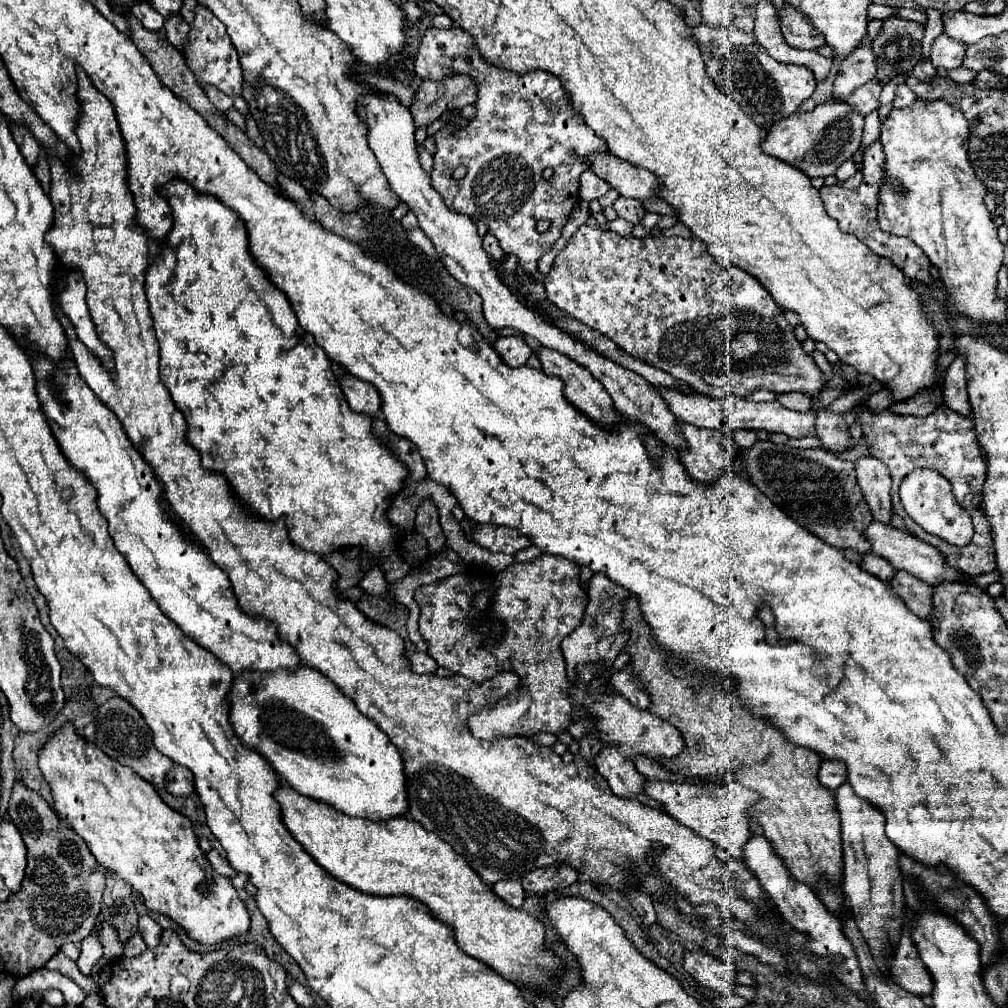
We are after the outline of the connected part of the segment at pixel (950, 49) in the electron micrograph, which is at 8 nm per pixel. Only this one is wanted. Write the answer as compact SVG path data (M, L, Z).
M946 33L934 39L932 43L932 65L934 67L944 67L944 69L956 69L962 65L966 45L962 41L952 41Z

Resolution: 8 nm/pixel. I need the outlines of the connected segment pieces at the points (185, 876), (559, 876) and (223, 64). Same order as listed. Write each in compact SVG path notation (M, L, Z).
M70 723L64 725L38 753L40 769L50 783L54 809L70 823L70 827L86 841L96 861L116 873L124 883L144 897L148 911L156 911L176 921L190 939L202 945L216 945L220 941L244 935L250 929L250 915L238 891L228 877L218 875L206 853L198 847L192 823L186 815L168 807L156 789L132 773L132 769L106 757L96 745L88 743Z
M550 865L544 869L534 869L528 875L524 875L522 885L526 893L550 893L556 889L566 889L578 881L578 871L570 865Z
M196 7L196 19L192 25L192 31L188 35L188 47L184 51L186 57L186 65L194 71L194 75L198 77L198 81L206 83L206 85L214 85L220 91L224 91L228 97L238 97L242 91L242 69L236 57L236 49L224 29L224 25L212 17L212 13L208 13L208 9L204 7Z

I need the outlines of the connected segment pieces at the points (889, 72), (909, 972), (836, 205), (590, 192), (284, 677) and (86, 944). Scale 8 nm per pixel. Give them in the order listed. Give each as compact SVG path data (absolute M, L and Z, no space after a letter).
M890 17L882 25L882 33L872 41L872 51L880 65L878 79L894 79L910 71L922 53L924 25Z
M902 923L902 937L892 953L890 967L892 981L896 981L902 989L908 989L908 993L916 993L918 997L932 993L932 977L928 977L928 969L924 969L924 963L920 961L906 923Z
M870 145L864 151L864 179L862 179L862 183L856 189L844 189L840 185L822 187L820 193L822 193L824 209L838 221L842 231L862 239L864 245L868 245L872 249L872 253L890 259L898 269L904 271L906 277L920 279L920 281L926 279L928 283L932 283L930 273L928 273L930 271L930 261L926 259L926 255L920 249L916 249L916 245L912 241L890 235L890 233L884 233L878 227L876 207L878 207L878 191L880 191L882 181L884 181L884 151L882 151L882 145Z
M584 171L580 175L580 197L584 201L598 199L598 197L602 197L608 191L610 191L610 185L604 179L596 177L592 171Z
M298 667L294 673L278 669L274 673L236 675L230 693L230 721L244 745L258 749L282 781L300 795L332 805L350 817L362 817L376 823L408 813L404 761L398 749L392 741L388 741L378 725L364 717L356 705L320 671L312 667Z
M90 935L81 942L80 946L80 956L76 963L78 963L82 975L90 975L90 969L102 957L102 945L96 935Z

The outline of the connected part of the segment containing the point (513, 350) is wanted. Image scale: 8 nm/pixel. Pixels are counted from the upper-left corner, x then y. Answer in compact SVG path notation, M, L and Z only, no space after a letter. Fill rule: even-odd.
M518 335L498 337L496 343L494 343L494 349L504 359L504 363L510 365L510 367L526 365L528 357L532 355L532 349L526 345L524 337L518 337Z

